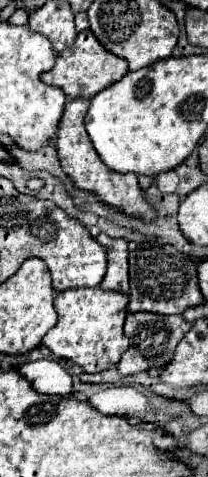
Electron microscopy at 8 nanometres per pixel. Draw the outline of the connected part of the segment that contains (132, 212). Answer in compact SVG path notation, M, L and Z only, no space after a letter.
M71 99L65 105L65 113L63 113L63 119L61 119L61 125L59 125L59 133L57 133L57 153L59 153L59 161L61 161L63 171L75 183L77 189L93 193L103 205L113 207L113 209L125 213L127 217L137 217L141 221L155 221L157 211L147 203L147 199L143 195L143 189L139 187L137 175L135 173L111 171L97 157L97 151L93 149L91 139L85 131L87 107L89 107L87 99Z

